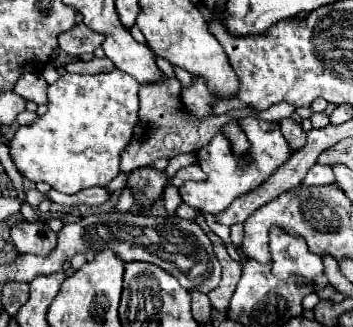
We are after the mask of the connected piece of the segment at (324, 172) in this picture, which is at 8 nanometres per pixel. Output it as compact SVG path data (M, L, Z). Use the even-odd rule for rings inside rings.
M315 163L315 165L307 171L307 175L305 175L305 179L303 179L303 185L331 185L333 181L335 181L335 177L333 177L331 167L329 167L329 165L319 165L319 163Z

